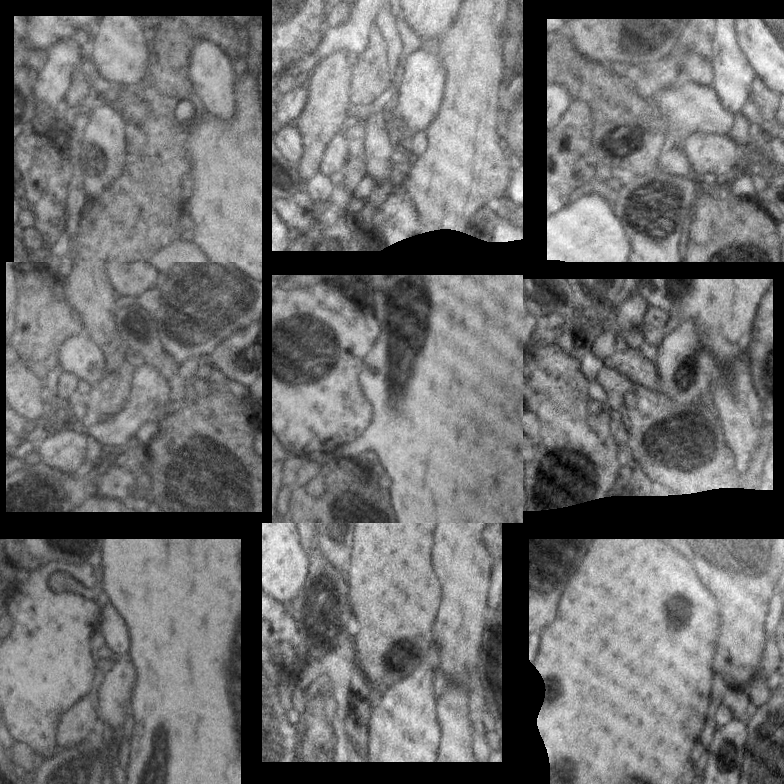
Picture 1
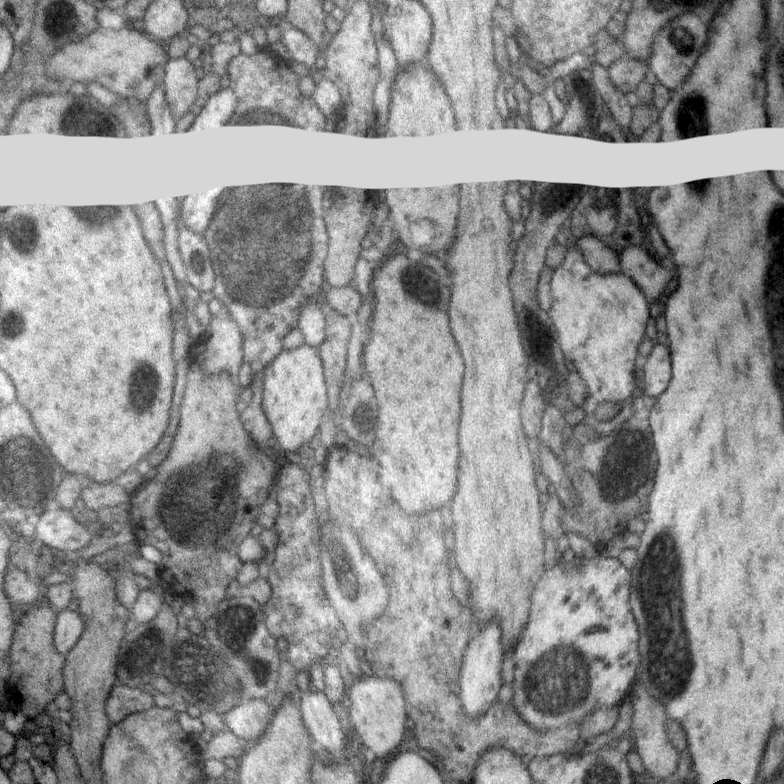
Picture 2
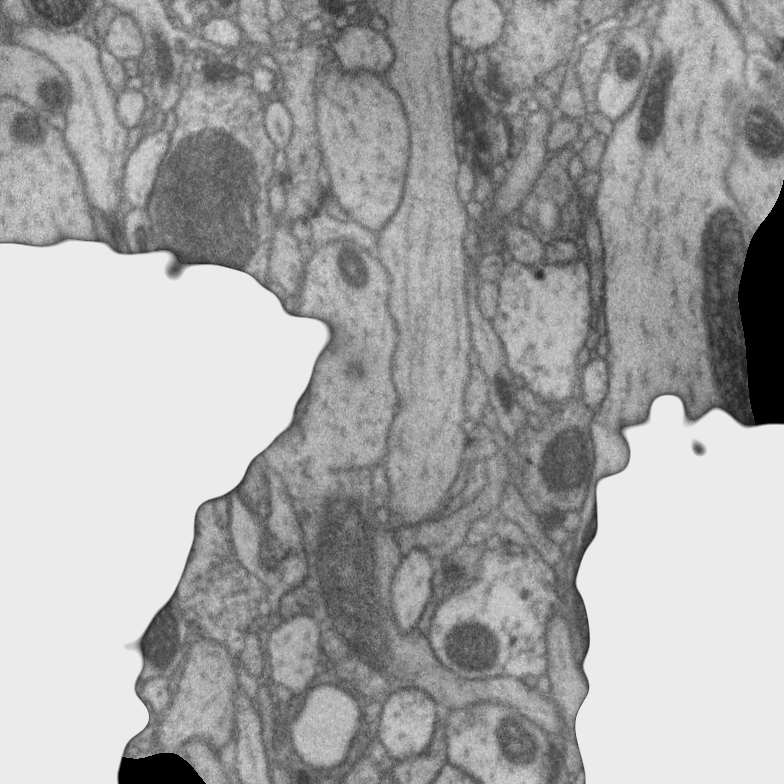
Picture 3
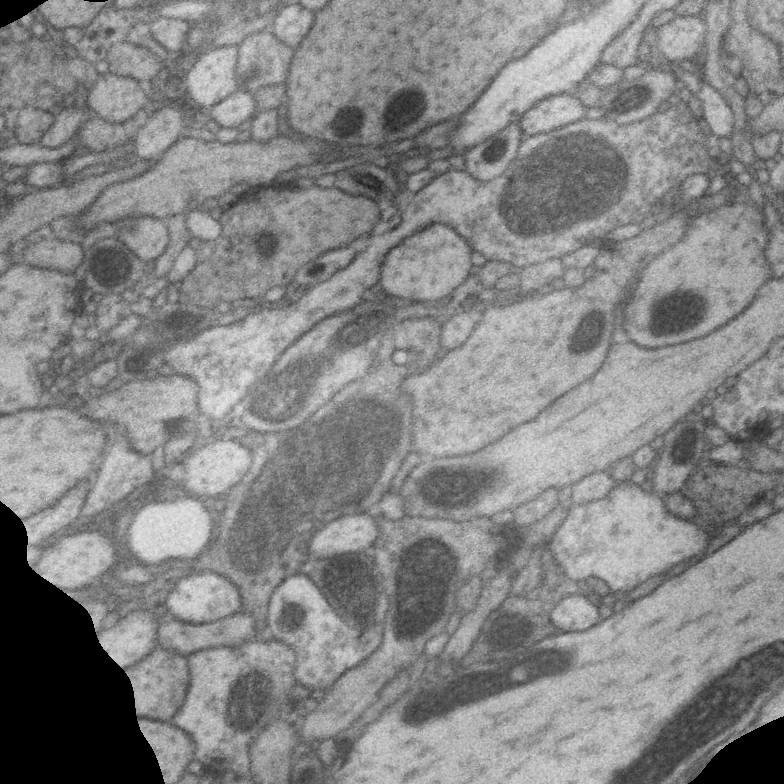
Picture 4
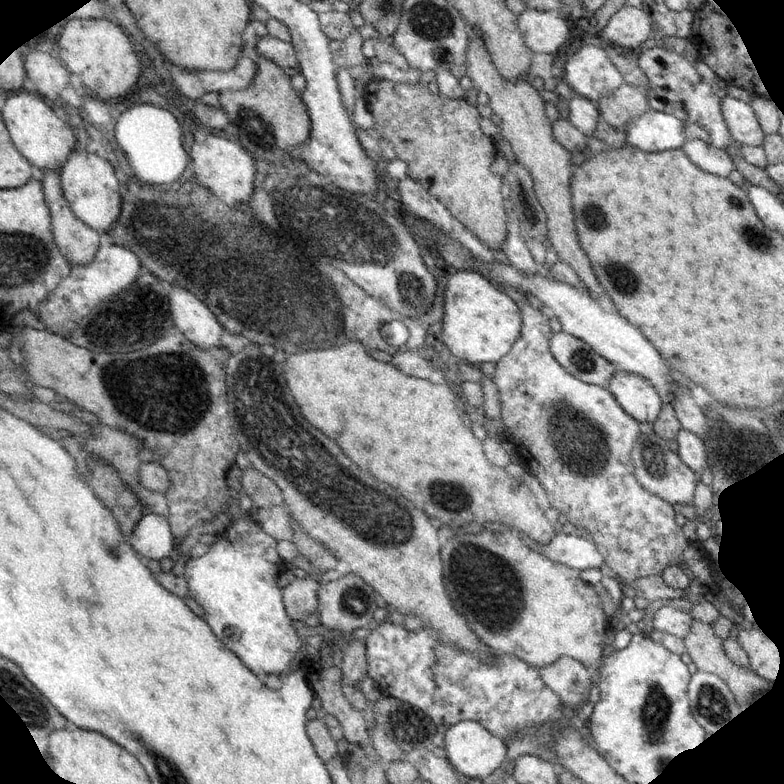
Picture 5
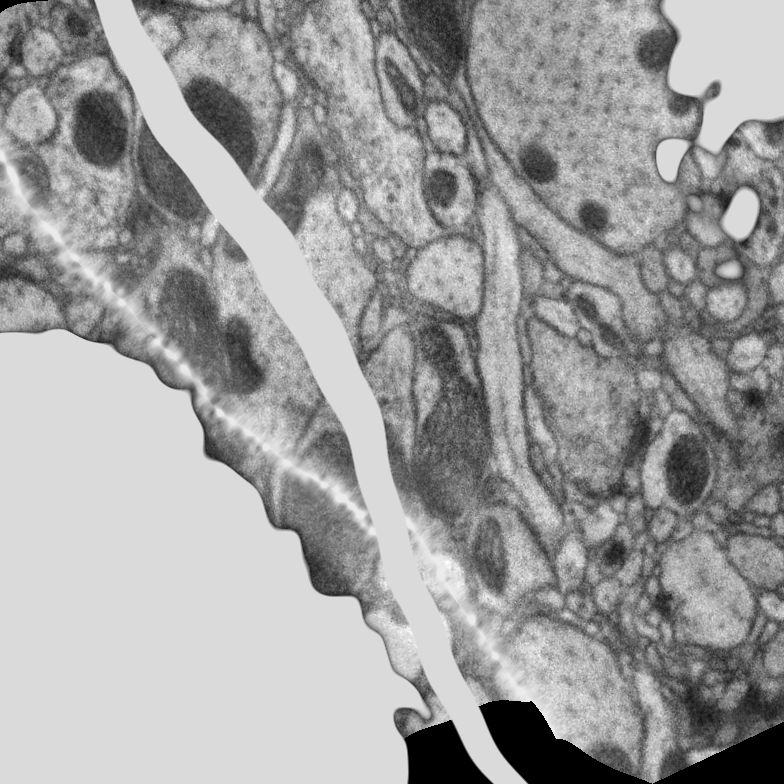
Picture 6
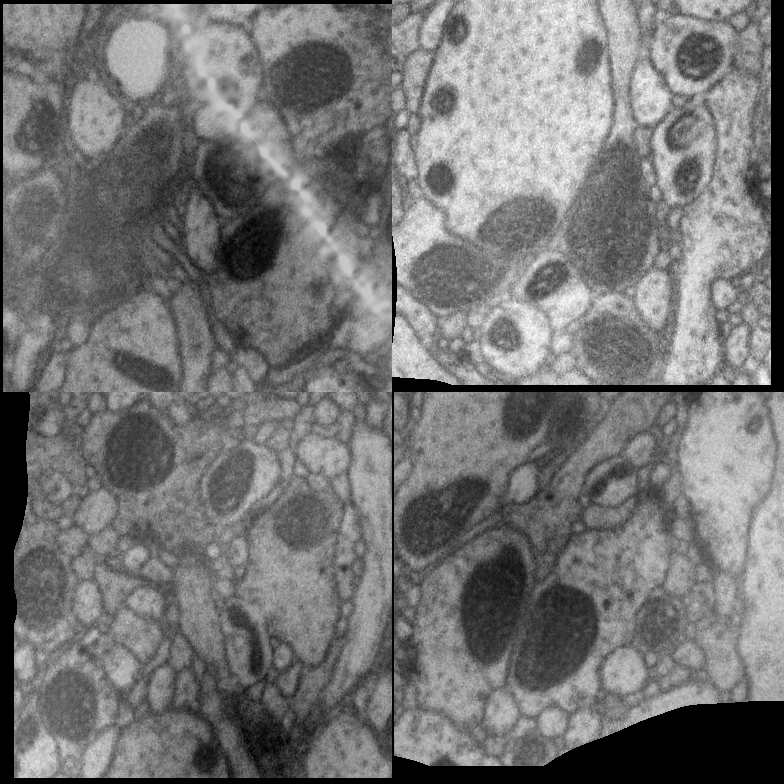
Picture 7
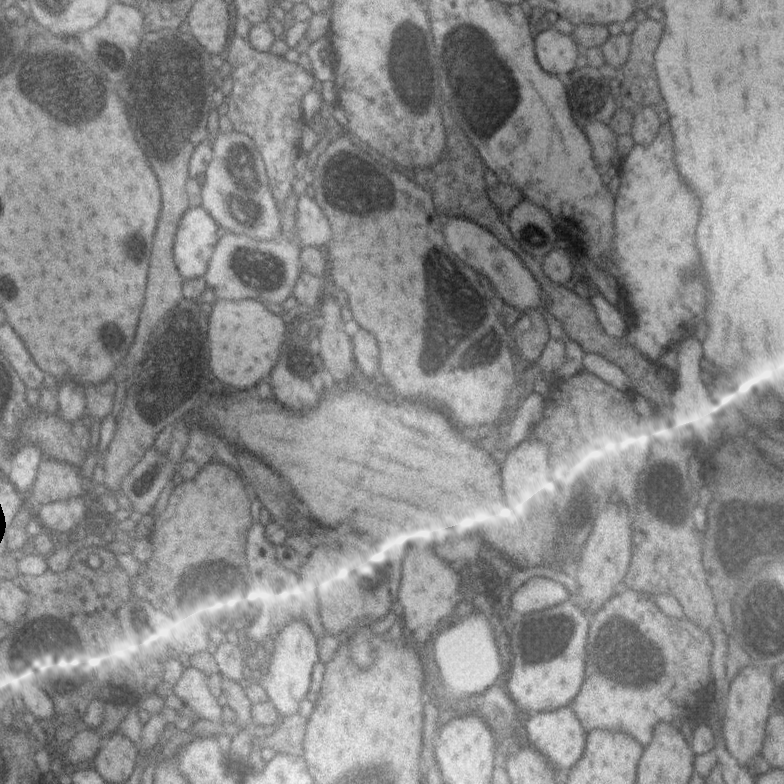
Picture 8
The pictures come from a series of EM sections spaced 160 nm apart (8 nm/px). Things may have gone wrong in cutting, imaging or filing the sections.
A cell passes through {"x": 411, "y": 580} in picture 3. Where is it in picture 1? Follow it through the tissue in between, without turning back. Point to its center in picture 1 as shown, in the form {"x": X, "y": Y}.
{"x": 213, "y": 74}

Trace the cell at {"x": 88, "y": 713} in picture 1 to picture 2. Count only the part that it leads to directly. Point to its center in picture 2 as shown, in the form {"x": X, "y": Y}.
{"x": 600, "y": 258}

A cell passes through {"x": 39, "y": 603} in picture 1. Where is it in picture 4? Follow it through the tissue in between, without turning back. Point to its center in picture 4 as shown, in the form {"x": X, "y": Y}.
{"x": 629, "y": 536}

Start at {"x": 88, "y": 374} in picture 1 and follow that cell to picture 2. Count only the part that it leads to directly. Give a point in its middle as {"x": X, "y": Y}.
{"x": 68, "y": 625}

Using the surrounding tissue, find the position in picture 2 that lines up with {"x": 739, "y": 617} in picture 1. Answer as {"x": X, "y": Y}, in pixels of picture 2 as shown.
{"x": 209, "y": 391}

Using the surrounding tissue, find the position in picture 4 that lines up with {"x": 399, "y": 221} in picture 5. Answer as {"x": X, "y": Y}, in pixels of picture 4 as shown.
{"x": 316, "y": 310}

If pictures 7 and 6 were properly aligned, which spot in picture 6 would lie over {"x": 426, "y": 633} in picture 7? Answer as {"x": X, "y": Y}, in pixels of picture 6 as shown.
{"x": 261, "y": 57}

